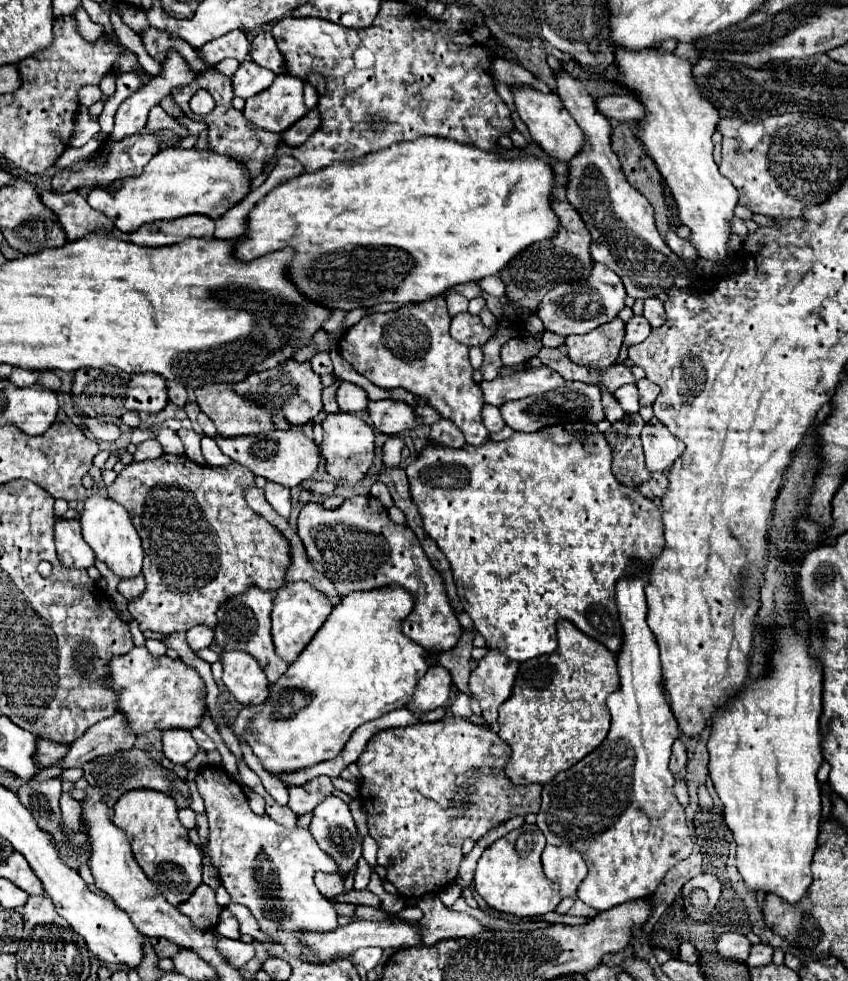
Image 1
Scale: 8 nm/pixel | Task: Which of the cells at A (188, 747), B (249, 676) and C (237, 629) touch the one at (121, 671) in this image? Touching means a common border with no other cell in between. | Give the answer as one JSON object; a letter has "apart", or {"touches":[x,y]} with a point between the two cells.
{"A":{"touches":[176,728]},"B":"apart","C":"apart"}

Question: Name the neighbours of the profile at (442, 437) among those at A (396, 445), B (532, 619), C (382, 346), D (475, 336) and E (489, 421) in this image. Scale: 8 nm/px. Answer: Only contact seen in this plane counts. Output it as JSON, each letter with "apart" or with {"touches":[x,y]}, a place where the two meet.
{"A":"apart","B":{"touches":[446,445]},"C":{"touches":[457,425]},"D":"apart","E":"apart"}

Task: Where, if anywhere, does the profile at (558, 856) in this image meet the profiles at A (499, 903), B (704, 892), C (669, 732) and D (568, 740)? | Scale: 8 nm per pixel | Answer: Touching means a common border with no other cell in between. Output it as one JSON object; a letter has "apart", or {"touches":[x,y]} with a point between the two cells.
{"A":{"touches":[547,876]},"B":"apart","C":{"touches":[582,858]},"D":"apart"}

